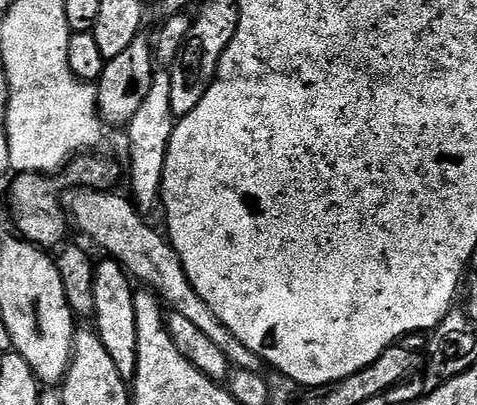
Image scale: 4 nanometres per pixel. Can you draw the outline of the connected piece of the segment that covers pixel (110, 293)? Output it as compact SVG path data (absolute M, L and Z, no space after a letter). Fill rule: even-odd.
M104 259L95 266L93 279L93 328L98 333L105 351L109 351L117 371L124 379L134 378L137 371L137 307L136 290L131 289L132 278L114 259ZM95 321L95 322L94 322Z

